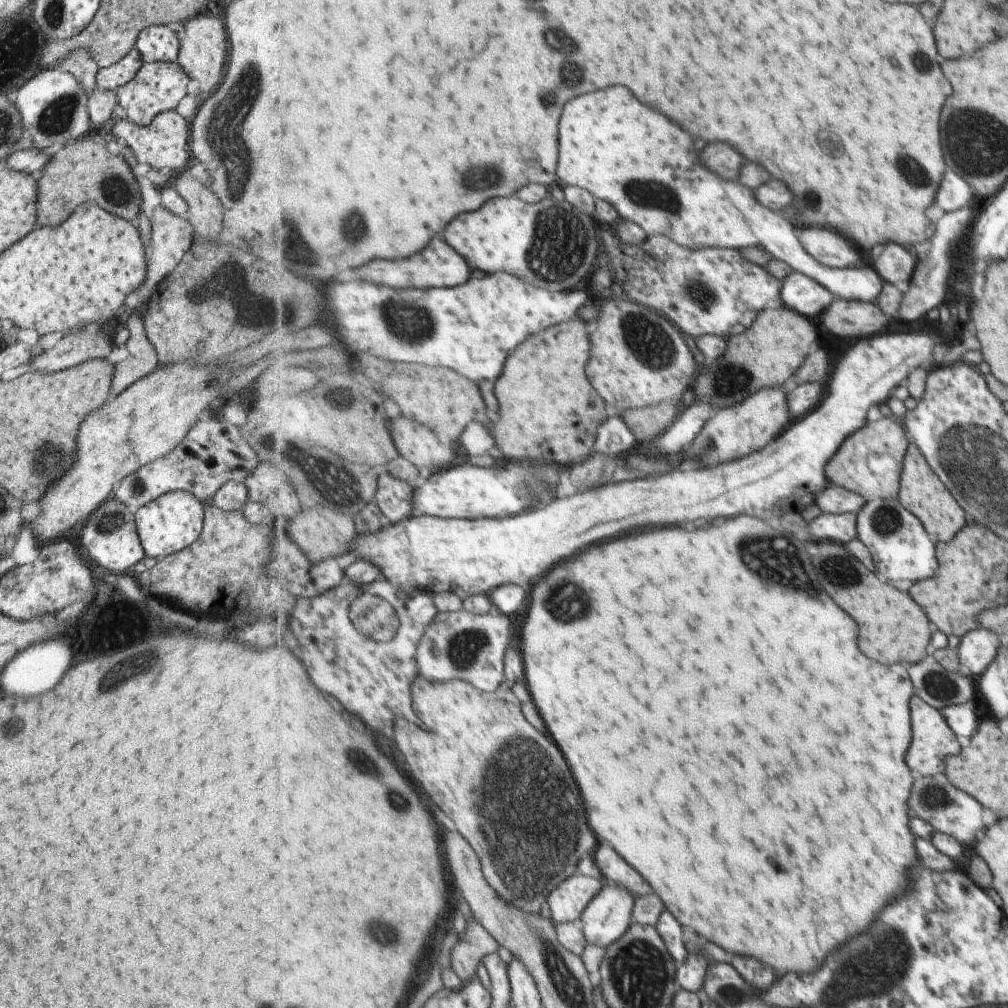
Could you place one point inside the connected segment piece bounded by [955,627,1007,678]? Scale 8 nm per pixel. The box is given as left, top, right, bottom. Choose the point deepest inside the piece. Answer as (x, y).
(977, 648)

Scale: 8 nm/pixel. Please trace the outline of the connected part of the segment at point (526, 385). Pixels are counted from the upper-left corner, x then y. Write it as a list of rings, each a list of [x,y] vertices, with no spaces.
[[[575,318],[566,323],[549,327],[542,333],[533,333],[522,342],[506,362],[505,372],[496,381],[499,398],[499,420],[490,425],[495,434],[495,446],[511,462],[543,462],[549,464],[573,464],[586,460],[596,450],[599,429],[608,419],[612,409],[599,394],[586,373],[590,360],[590,337],[585,323]]]

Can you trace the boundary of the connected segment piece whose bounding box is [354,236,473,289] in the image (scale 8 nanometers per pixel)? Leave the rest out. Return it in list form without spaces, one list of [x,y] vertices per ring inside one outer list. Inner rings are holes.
[[[442,236],[435,237],[429,245],[421,252],[414,254],[413,257],[404,257],[398,261],[379,260],[371,261],[361,270],[354,274],[372,283],[387,285],[398,289],[415,288],[430,289],[443,287],[456,287],[457,285],[469,282],[473,267],[469,264],[467,258],[459,254]]]

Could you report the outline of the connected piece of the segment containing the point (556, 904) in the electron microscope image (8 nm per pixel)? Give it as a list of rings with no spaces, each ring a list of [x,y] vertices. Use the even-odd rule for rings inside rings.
[[[575,874],[561,882],[547,900],[551,918],[559,926],[562,922],[578,921],[601,892],[606,881],[587,875]]]

